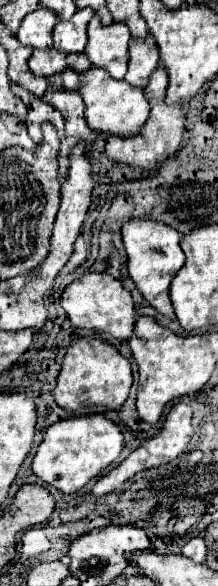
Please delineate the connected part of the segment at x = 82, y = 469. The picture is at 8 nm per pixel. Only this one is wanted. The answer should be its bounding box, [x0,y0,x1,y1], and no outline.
[32,415,122,495]

